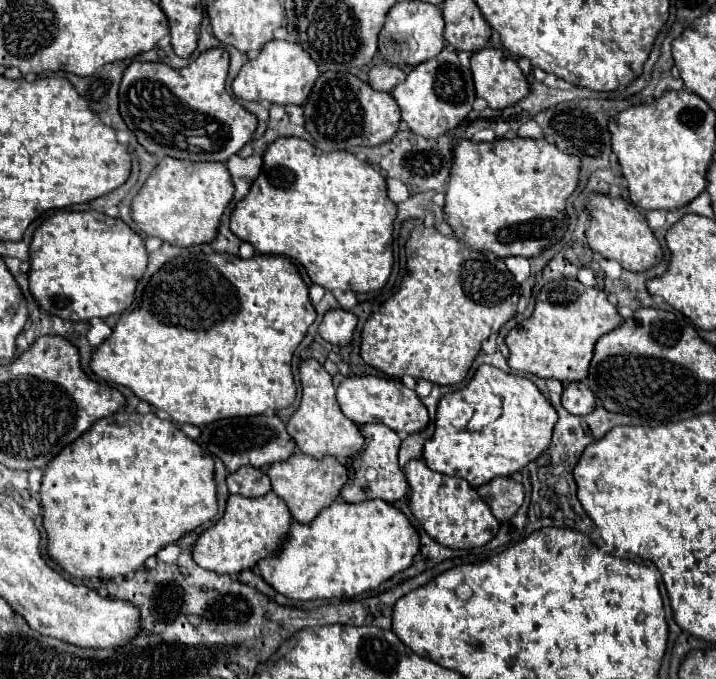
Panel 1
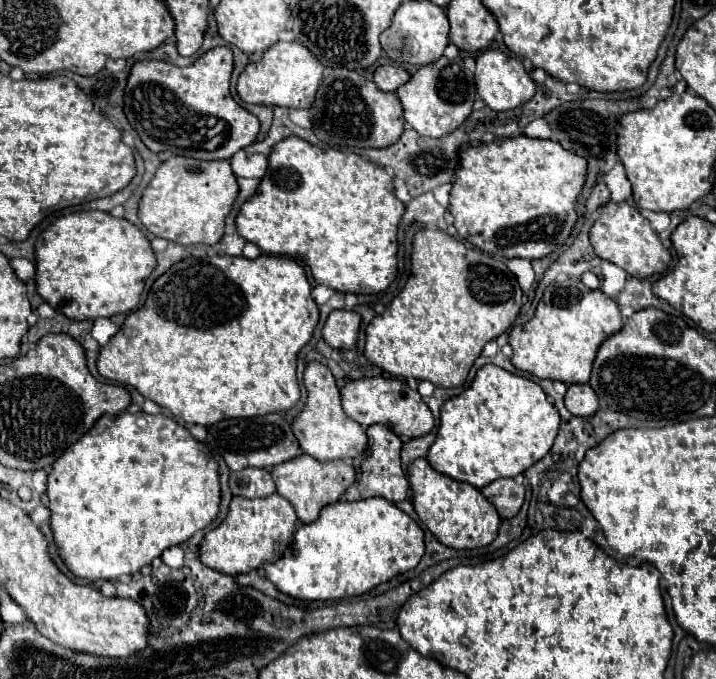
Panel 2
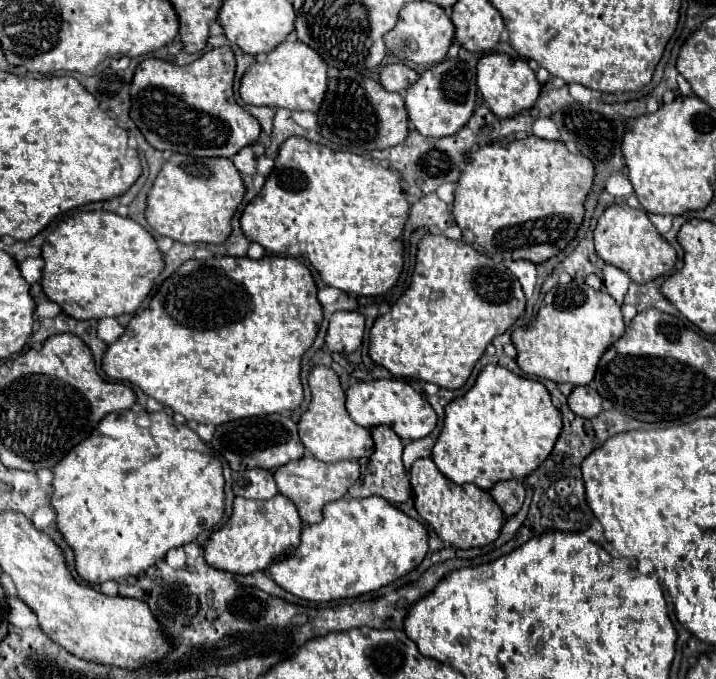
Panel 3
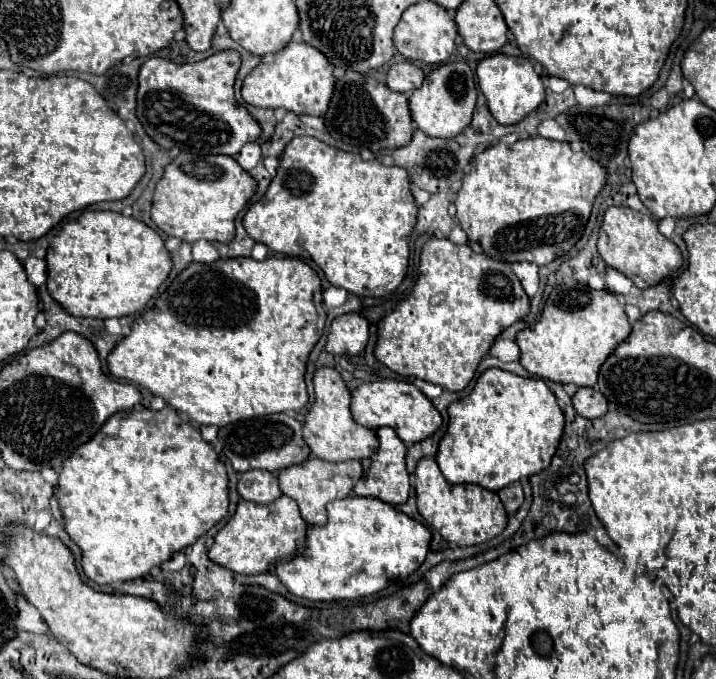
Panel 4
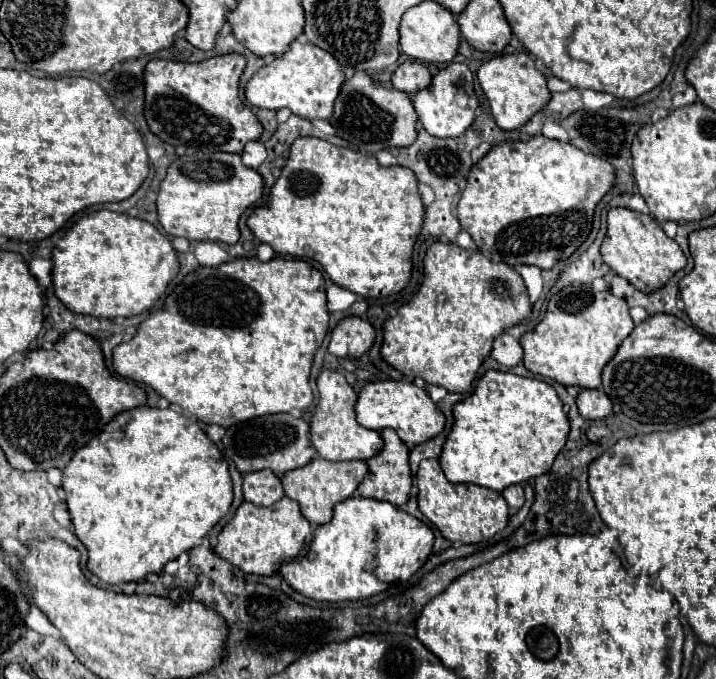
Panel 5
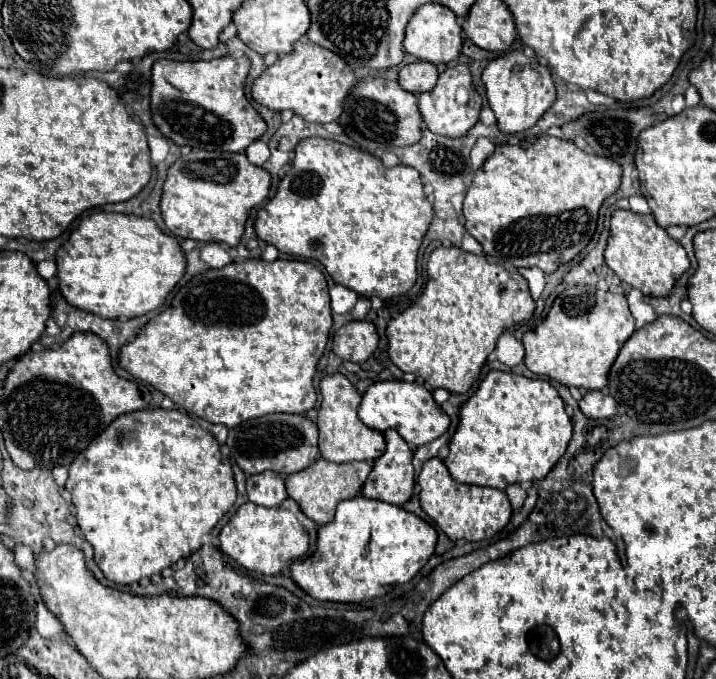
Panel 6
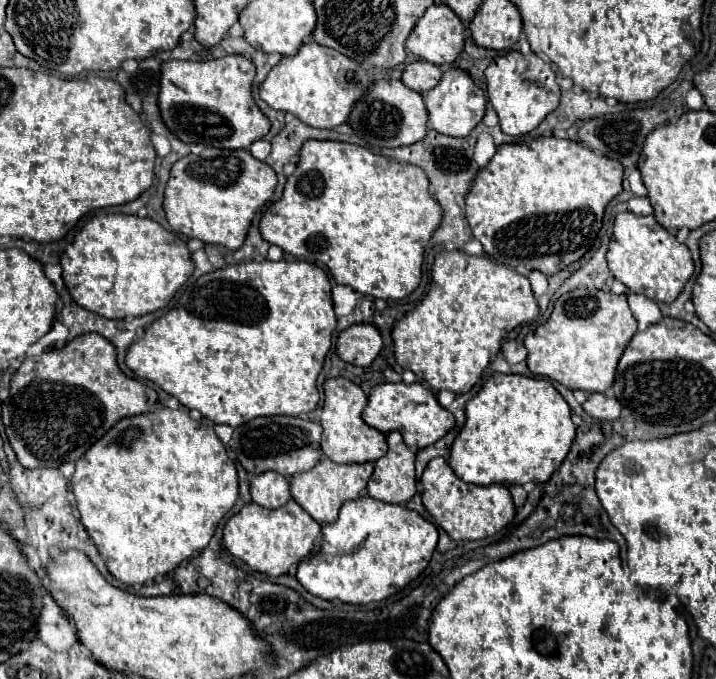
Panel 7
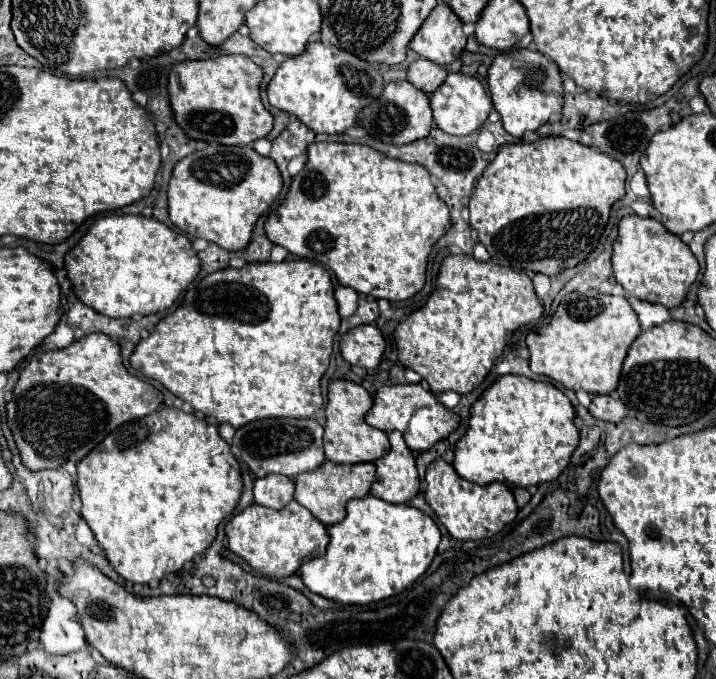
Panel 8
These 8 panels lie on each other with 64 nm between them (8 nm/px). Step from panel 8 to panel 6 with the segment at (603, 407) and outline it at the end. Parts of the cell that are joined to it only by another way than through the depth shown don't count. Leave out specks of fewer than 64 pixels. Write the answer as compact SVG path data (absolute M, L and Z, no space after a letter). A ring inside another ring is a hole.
M588 392L580 400L580 410L588 418L612 418L616 414L616 400L606 392Z

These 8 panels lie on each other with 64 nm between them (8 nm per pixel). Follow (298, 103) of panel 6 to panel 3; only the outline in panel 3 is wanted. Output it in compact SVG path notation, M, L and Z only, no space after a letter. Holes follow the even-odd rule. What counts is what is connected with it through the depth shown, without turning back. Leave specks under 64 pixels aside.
M282 42L276 46L264 64L252 64L240 82L240 96L252 106L288 108L288 110L308 110L318 112L324 102L324 92L328 86L328 66L320 60L320 54L302 42Z

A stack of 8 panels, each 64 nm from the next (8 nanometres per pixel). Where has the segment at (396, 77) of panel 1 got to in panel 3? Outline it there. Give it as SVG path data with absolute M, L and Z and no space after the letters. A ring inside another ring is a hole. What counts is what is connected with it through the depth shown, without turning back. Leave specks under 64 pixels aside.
M390 64L380 70L380 84L388 92L402 92L410 88L418 78L418 72L408 68L406 64Z

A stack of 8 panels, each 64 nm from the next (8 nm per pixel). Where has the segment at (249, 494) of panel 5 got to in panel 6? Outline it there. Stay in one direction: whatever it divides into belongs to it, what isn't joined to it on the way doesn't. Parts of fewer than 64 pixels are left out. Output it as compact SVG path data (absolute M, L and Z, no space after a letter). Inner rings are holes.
M262 472L256 476L248 476L246 492L248 492L250 502L264 508L278 506L288 498L284 478L276 472Z

